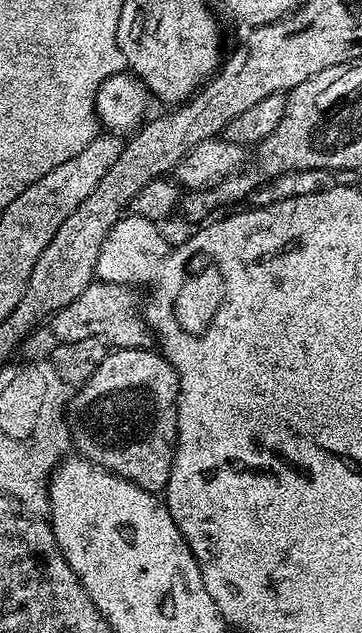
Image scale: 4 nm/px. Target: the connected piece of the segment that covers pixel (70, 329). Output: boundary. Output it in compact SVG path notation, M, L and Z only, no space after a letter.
M97 279L70 306L56 313L54 323L56 332L49 326L36 329L22 344L23 350L29 352L29 357L47 357L57 344L82 342L82 338L95 338L103 340L105 345L113 349L118 348L146 348L151 349L154 344L154 333L144 320L142 300L136 297L137 289L126 284L107 284L104 280Z

